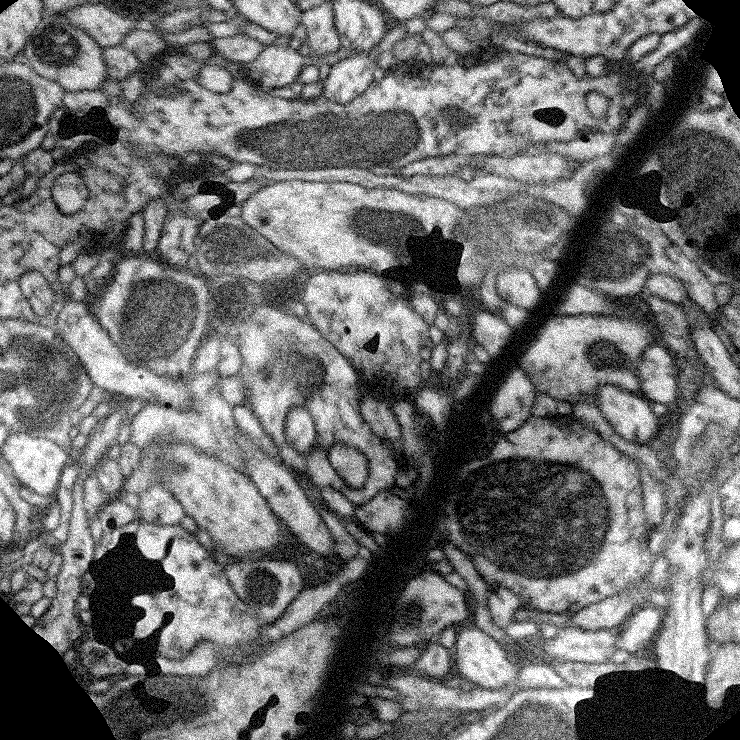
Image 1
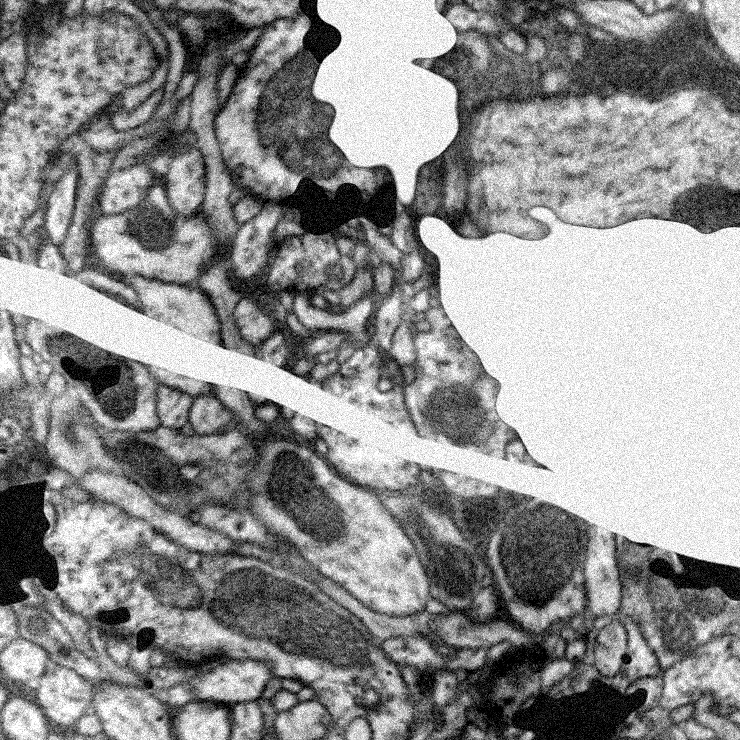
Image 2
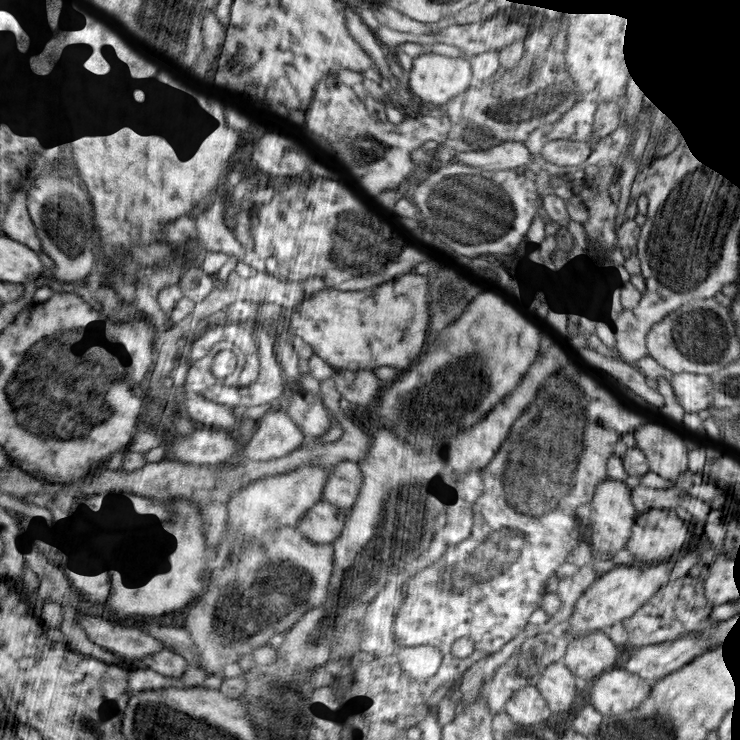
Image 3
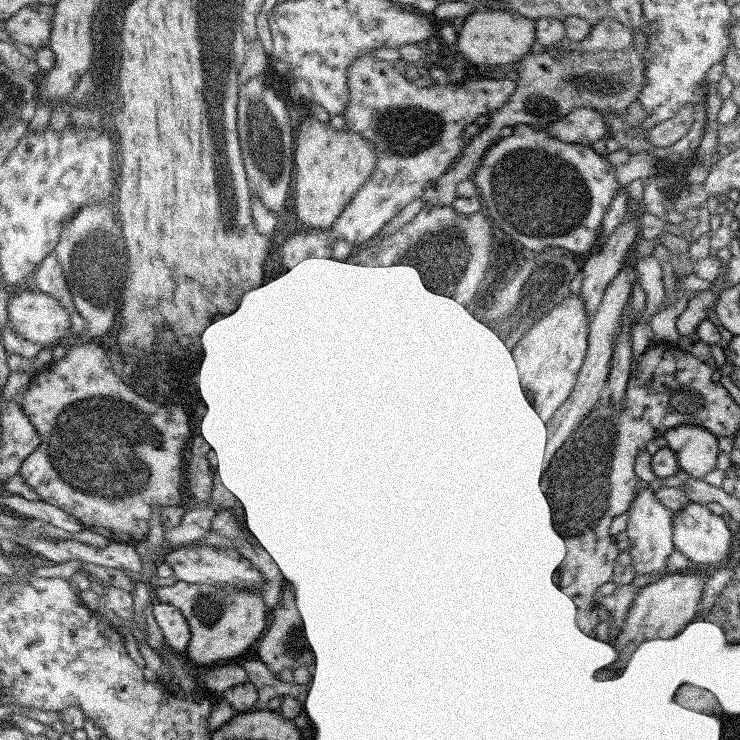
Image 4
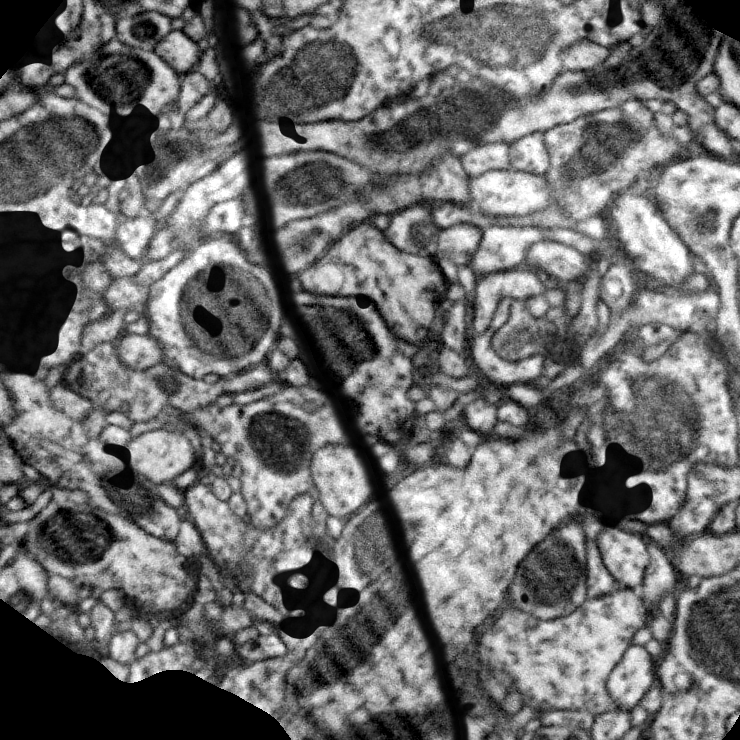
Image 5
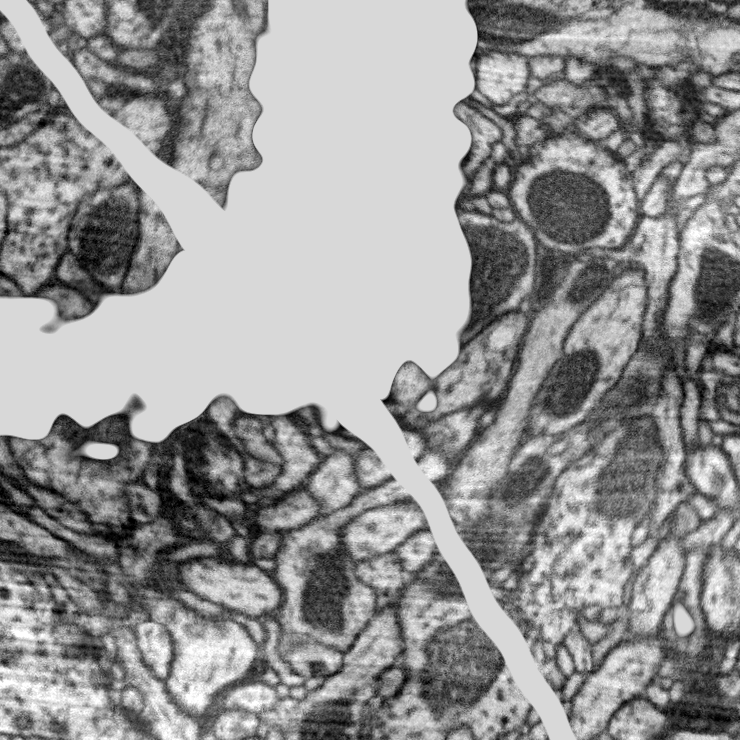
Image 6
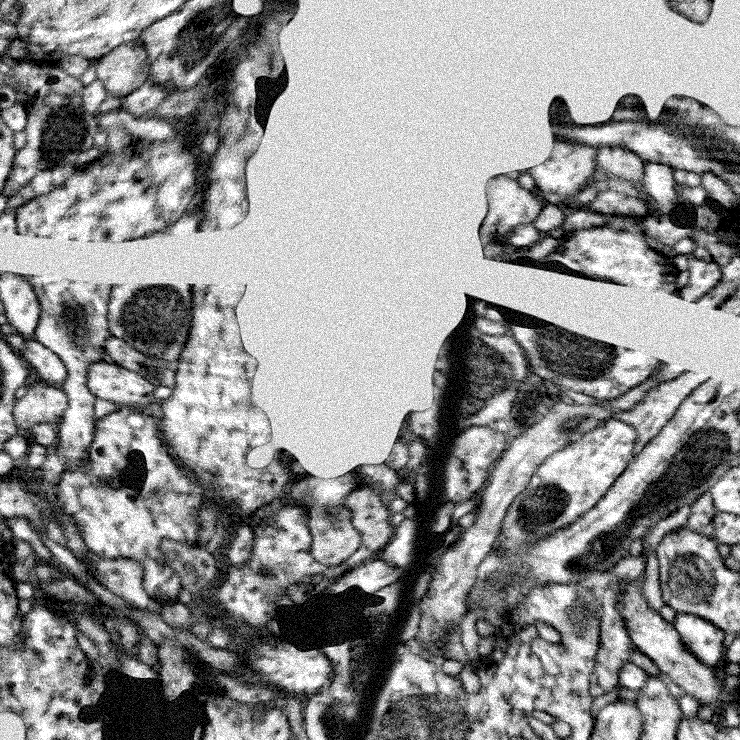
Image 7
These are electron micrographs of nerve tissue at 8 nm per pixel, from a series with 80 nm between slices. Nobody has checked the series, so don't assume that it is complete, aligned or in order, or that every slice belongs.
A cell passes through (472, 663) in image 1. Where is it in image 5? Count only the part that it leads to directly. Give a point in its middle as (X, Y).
(623, 552)

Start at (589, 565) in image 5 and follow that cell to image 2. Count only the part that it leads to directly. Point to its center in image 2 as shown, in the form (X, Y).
(459, 18)

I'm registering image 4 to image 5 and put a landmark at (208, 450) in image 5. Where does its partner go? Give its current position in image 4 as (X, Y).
(452, 72)

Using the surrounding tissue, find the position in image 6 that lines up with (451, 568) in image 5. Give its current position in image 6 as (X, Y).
(233, 149)

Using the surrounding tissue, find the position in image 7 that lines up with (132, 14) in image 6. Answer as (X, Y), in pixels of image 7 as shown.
(168, 58)

